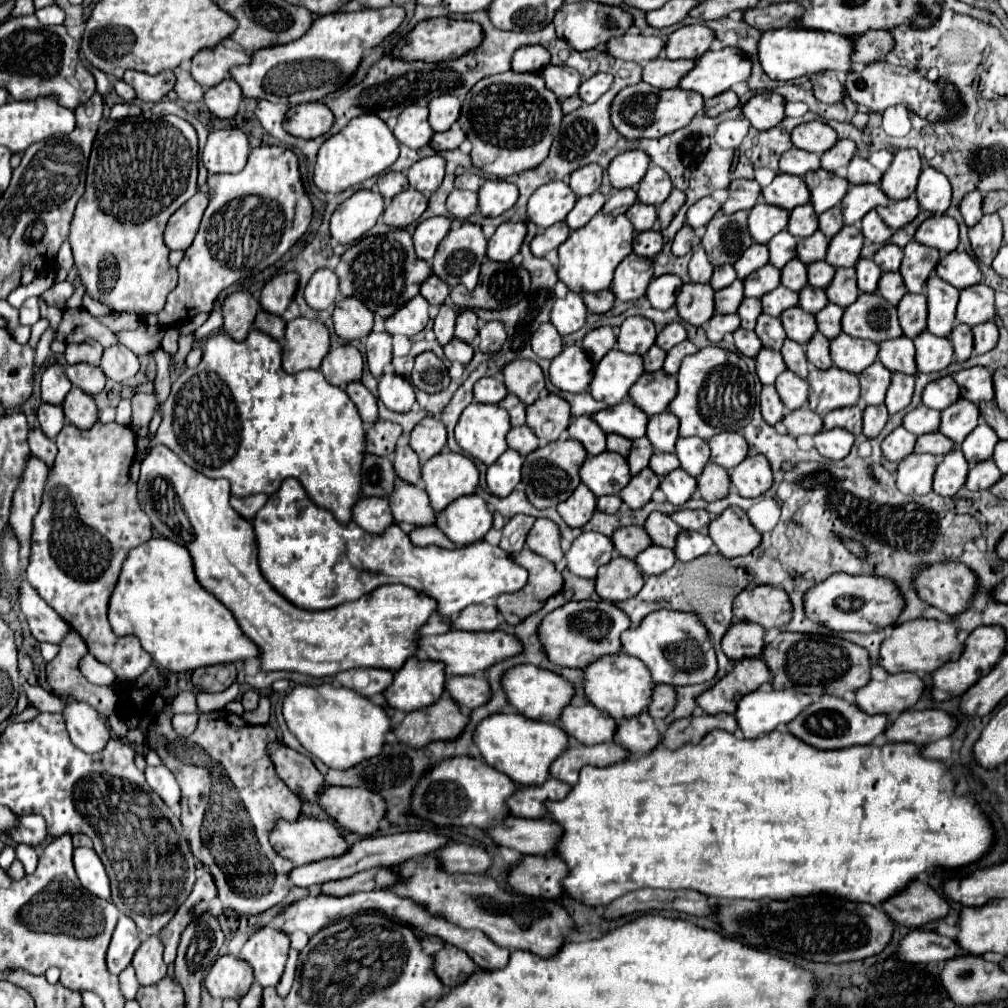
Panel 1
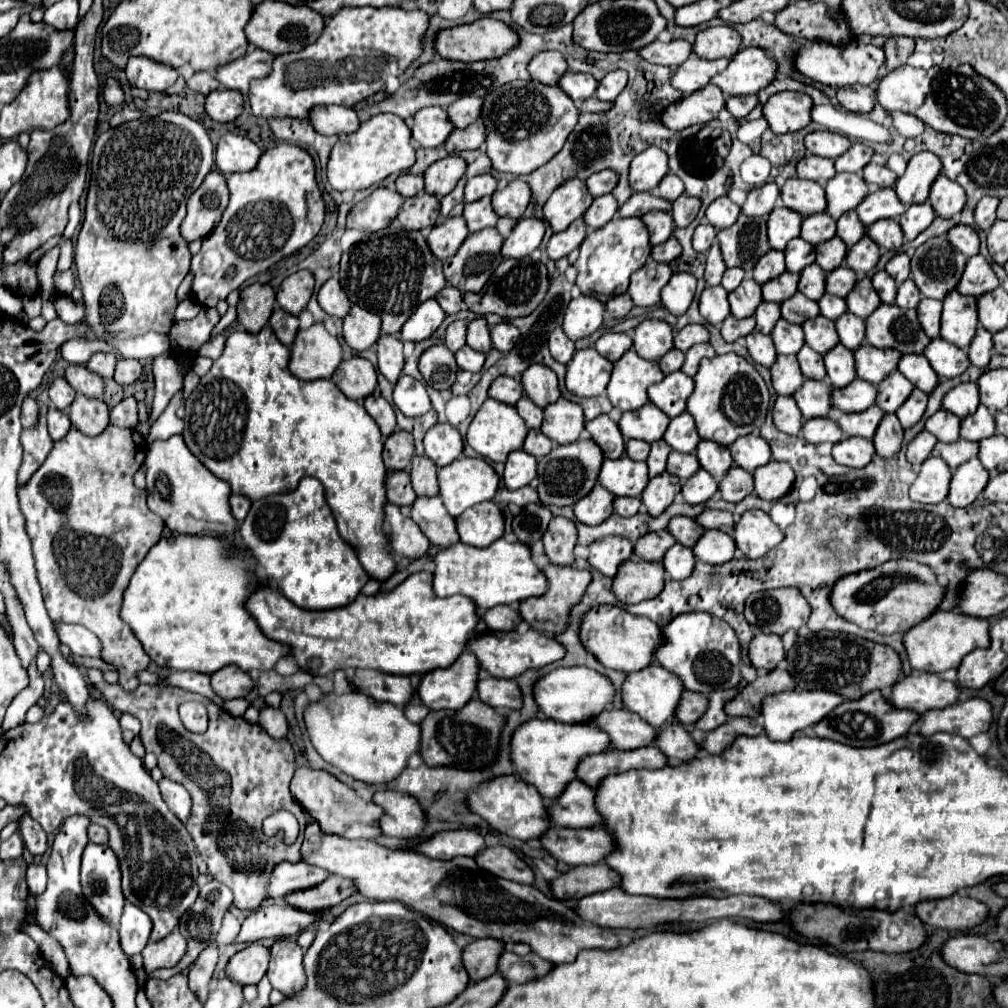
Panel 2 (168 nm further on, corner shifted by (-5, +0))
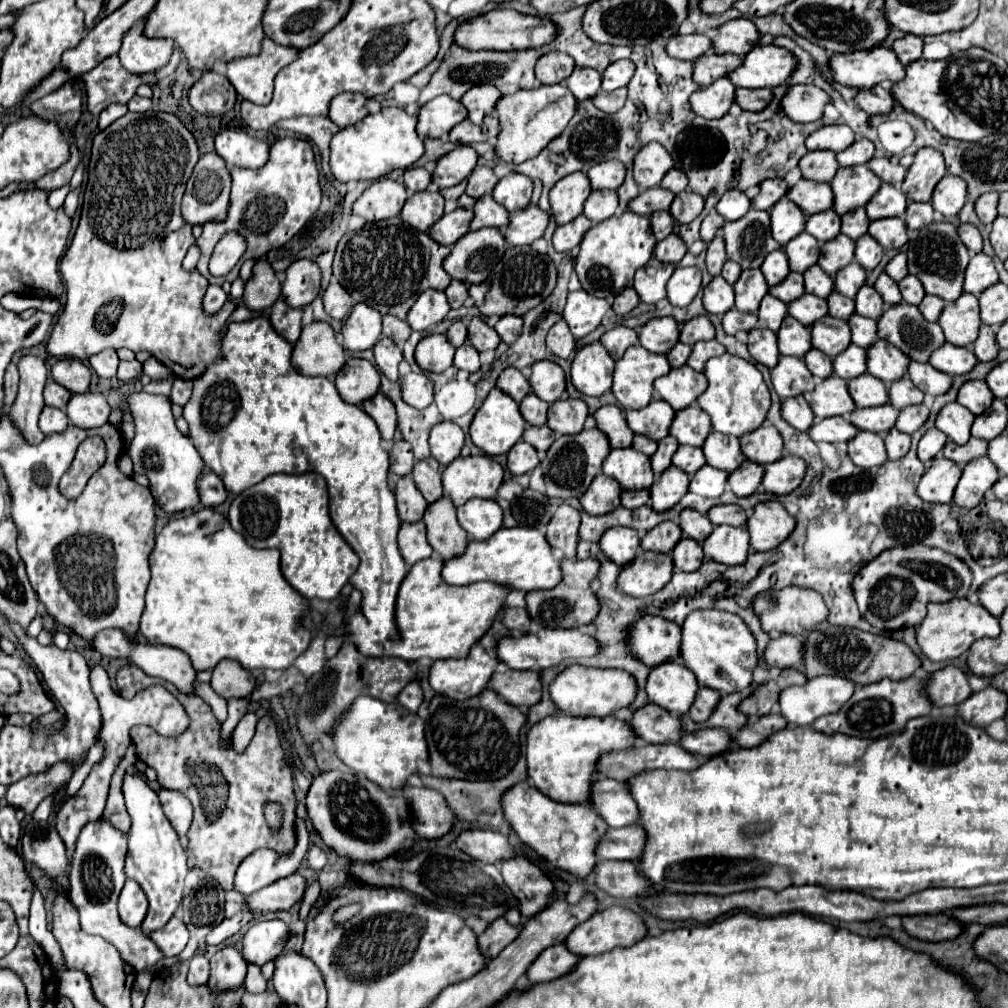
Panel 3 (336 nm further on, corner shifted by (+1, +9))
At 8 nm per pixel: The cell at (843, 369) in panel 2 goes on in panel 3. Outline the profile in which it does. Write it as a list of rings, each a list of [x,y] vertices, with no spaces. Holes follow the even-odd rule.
[[[851,344],[841,356],[833,358],[833,374],[837,374],[843,380],[853,380],[867,372],[867,356],[865,348],[859,348]]]

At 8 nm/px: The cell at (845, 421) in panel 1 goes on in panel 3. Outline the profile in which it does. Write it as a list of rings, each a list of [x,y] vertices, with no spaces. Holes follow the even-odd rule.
[[[885,404],[881,408],[865,408],[865,410],[857,408],[857,412],[849,416],[849,420],[861,430],[869,430],[885,436],[895,426],[897,416],[899,416],[899,410],[893,408],[891,404]]]

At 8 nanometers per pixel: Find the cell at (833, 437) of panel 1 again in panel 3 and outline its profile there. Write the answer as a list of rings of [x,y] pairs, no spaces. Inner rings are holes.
[[[861,430],[847,446],[849,446],[849,458],[853,460],[853,464],[857,464],[861,468],[883,466],[889,460],[885,442],[875,432]]]

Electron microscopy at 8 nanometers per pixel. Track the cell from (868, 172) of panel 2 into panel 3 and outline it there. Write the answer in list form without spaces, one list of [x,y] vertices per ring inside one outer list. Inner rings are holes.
[[[875,156],[869,162],[869,168],[887,184],[901,184],[905,180],[907,170],[901,164],[891,162],[887,156]]]

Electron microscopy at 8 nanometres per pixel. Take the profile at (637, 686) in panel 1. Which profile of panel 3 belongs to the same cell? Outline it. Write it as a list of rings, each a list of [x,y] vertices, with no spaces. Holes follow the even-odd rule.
[[[665,662],[651,670],[647,680],[647,696],[649,702],[677,712],[679,716],[685,714],[699,690],[695,674],[681,662]]]

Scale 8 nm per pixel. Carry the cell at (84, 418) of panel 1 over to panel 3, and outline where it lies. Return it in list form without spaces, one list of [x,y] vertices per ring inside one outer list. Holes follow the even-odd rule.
[[[85,392],[85,394],[71,396],[65,412],[73,426],[89,430],[89,428],[99,428],[99,426],[107,424],[111,406],[107,404],[103,394]]]

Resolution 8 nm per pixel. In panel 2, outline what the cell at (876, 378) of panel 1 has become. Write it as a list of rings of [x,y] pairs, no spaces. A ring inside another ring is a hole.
[[[893,371],[877,385],[875,405],[885,409],[887,413],[895,413],[899,405],[909,397],[911,389],[913,385],[899,371]]]

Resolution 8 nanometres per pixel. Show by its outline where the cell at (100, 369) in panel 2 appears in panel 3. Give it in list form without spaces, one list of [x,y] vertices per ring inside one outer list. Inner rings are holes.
[[[105,350],[95,354],[89,360],[91,368],[101,376],[101,378],[113,378],[117,374],[117,366],[119,366],[119,356],[115,350]]]

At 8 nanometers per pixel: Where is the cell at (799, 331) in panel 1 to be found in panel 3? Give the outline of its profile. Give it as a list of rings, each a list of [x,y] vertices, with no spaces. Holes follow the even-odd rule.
[[[825,316],[825,320],[819,320],[817,324],[813,324],[811,336],[813,336],[813,348],[825,352],[831,358],[841,354],[851,344],[849,324],[833,316]]]

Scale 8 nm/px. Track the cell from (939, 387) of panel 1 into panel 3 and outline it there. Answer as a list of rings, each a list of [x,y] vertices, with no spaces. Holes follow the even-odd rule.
[[[971,380],[971,382],[963,384],[959,390],[959,396],[957,396],[957,402],[963,404],[965,408],[969,408],[975,416],[983,414],[993,404],[993,400],[995,400],[995,396],[983,380]]]

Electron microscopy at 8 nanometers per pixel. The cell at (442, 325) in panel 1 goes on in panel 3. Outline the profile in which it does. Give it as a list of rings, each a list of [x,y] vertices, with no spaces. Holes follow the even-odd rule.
[[[455,322],[455,324],[449,328],[449,332],[447,332],[447,340],[449,340],[449,344],[451,344],[453,348],[463,346],[465,340],[467,340],[467,326],[465,326],[463,322]]]

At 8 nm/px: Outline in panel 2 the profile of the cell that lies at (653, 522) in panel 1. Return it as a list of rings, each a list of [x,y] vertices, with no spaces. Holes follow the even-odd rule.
[[[673,517],[667,525],[667,531],[675,537],[677,543],[681,543],[685,547],[691,547],[701,537],[703,527],[691,517]]]

